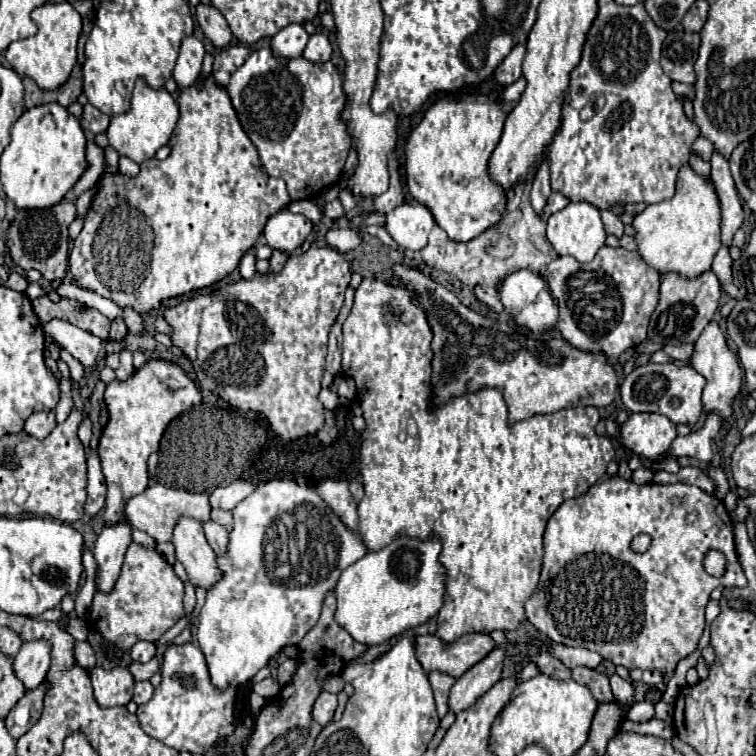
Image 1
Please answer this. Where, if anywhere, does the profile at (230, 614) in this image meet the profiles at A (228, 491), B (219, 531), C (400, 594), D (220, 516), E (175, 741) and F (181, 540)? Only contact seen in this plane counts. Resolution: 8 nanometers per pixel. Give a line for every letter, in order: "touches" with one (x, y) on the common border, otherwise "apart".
A: touches (245, 497)
B: touches (227, 546)
C: touches (347, 567)
D: touches (232, 521)
E: touches (209, 672)
F: touches (220, 574)

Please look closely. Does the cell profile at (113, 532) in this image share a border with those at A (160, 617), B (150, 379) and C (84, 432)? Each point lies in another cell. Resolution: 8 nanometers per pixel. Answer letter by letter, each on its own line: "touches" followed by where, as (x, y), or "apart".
A: touches (119, 573)
B: touches (116, 523)
C: apart

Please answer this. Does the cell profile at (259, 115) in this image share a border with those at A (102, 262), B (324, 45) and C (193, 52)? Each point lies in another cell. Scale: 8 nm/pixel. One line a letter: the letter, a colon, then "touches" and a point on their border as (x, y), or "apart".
A: touches (255, 146)
B: touches (314, 61)
C: apart

